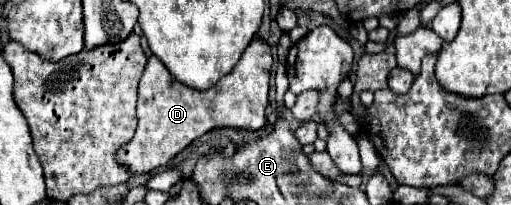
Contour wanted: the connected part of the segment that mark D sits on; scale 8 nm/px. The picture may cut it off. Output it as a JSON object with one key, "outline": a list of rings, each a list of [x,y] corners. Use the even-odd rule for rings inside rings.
{"outline":[[[255,38],[243,52],[237,66],[223,76],[211,90],[193,90],[177,82],[163,66],[157,56],[151,56],[139,82],[139,104],[137,104],[137,132],[135,136],[117,150],[117,164],[125,166],[129,174],[147,174],[155,168],[165,166],[175,154],[189,146],[195,138],[203,136],[213,128],[233,126],[243,130],[257,130],[265,126],[267,92],[271,78],[271,48]]]}

